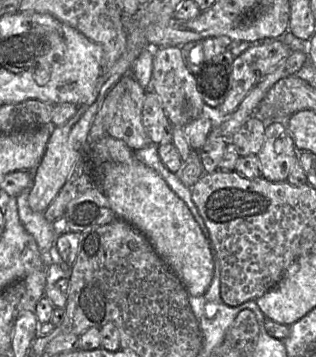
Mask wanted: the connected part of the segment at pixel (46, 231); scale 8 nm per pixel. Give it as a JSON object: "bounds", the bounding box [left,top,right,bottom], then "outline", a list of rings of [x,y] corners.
{"bounds":[17,190,58,253],"outline":[[[27,190],[17,196],[19,218],[27,230],[36,240],[41,253],[46,253],[54,244],[55,233],[52,224],[58,220],[49,222],[43,212],[34,212],[28,205]]]}

